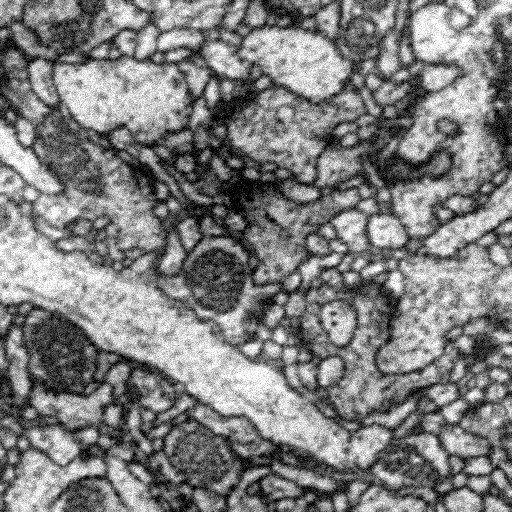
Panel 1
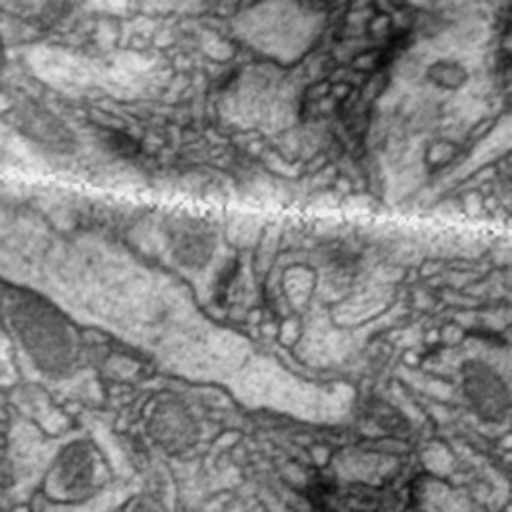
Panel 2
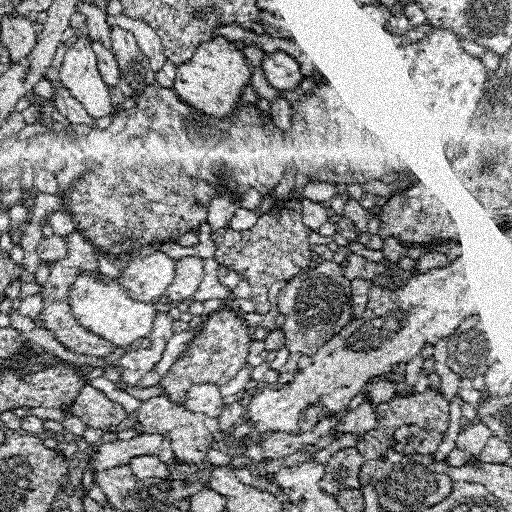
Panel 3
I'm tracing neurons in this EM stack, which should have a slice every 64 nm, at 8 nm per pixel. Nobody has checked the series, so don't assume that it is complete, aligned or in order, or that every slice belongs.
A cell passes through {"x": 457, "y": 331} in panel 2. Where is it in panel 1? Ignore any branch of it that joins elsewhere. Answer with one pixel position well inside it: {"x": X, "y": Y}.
{"x": 495, "y": 392}

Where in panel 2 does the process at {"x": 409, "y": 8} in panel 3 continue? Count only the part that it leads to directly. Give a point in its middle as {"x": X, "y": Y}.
{"x": 106, "y": 32}

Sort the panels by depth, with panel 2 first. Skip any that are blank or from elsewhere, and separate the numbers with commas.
2, 1, 3

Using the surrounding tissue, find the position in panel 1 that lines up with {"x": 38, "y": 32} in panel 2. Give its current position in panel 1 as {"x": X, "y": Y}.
{"x": 63, "y": 51}

